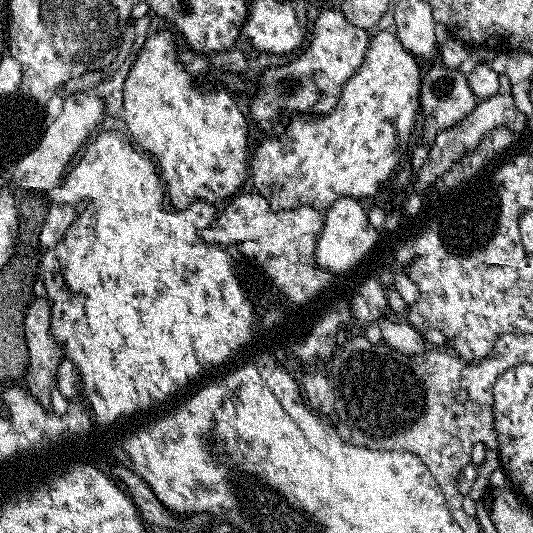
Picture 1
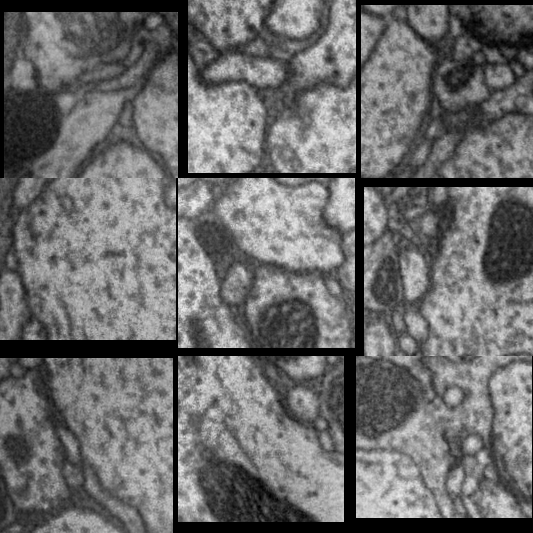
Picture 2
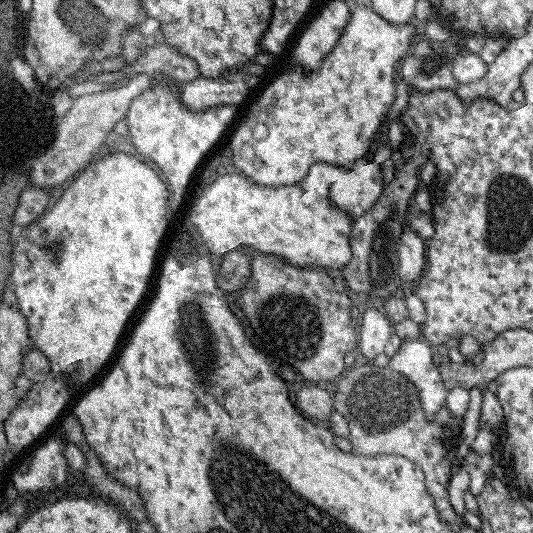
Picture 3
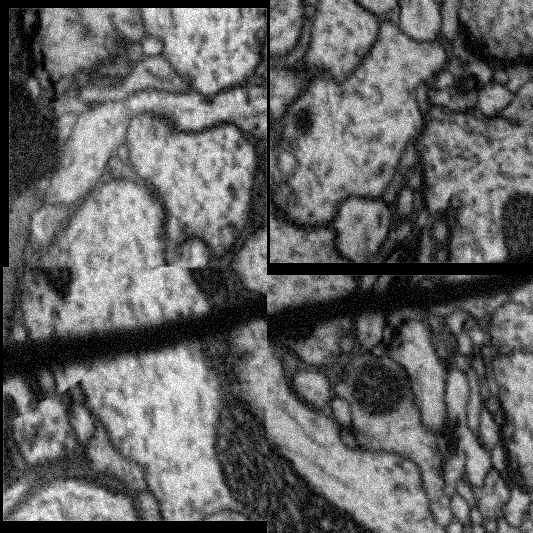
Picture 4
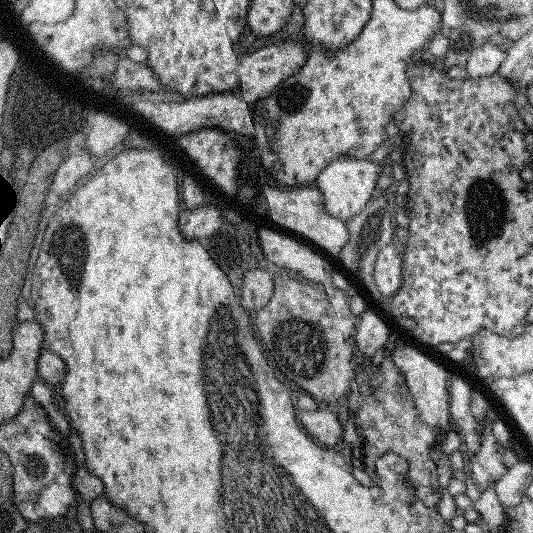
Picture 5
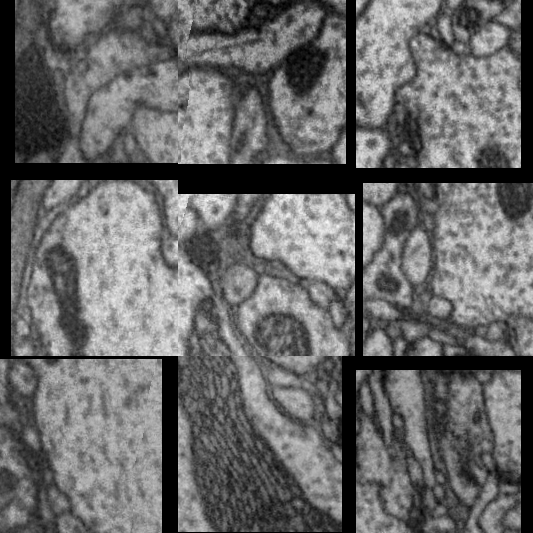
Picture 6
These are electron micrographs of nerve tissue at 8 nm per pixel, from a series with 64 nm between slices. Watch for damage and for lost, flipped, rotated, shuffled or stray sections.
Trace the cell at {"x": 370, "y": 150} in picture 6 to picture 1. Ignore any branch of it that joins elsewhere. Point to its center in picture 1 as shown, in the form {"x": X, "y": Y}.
{"x": 350, "y": 237}

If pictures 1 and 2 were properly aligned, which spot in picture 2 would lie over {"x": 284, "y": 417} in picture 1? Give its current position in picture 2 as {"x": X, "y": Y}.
{"x": 267, "y": 421}

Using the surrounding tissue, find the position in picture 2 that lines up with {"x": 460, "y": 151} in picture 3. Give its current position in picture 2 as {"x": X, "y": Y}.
{"x": 463, "y": 169}

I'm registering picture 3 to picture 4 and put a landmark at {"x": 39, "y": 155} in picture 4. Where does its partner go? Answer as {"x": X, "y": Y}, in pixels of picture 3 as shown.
{"x": 35, "y": 136}

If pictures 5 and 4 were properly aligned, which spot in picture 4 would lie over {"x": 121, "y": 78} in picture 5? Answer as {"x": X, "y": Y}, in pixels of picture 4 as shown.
{"x": 137, "y": 70}

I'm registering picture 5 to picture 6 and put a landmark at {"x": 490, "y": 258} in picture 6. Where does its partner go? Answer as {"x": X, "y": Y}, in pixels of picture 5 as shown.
{"x": 459, "y": 272}

